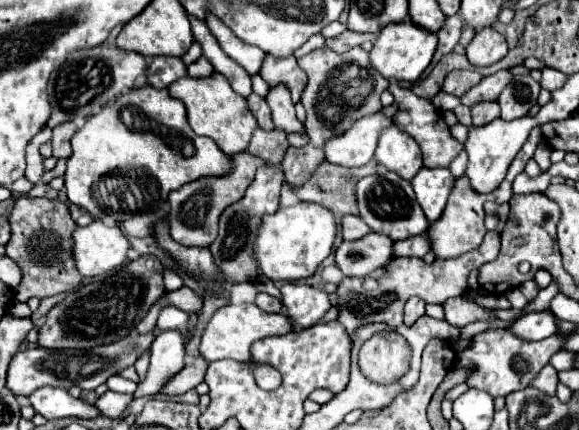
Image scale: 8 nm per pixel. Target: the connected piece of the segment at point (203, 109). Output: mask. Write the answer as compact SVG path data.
M212 72L206 78L186 76L186 78L180 78L178 82L170 84L168 90L170 90L172 98L178 98L186 104L188 122L198 136L212 138L226 156L246 150L246 146L252 138L252 132L258 128L258 124L254 122L254 114L250 114L250 110L246 106L246 98L242 98L240 94L234 94L232 86L228 84L228 80L222 74Z

